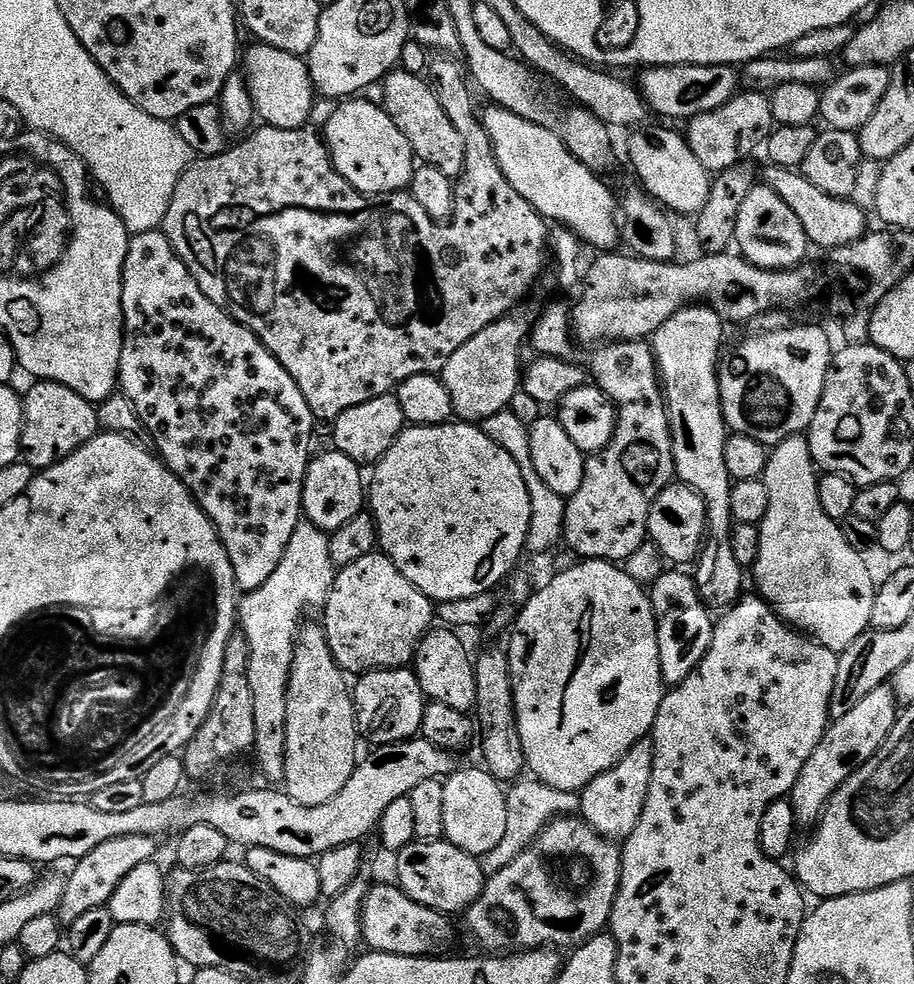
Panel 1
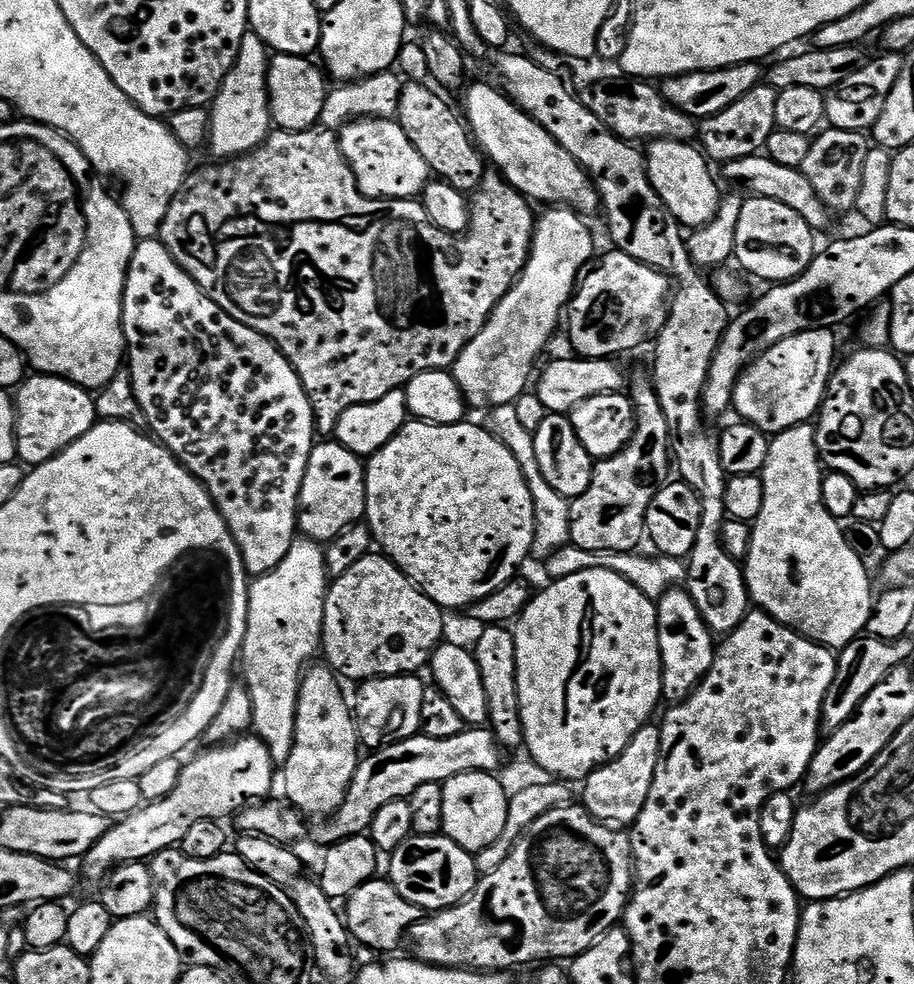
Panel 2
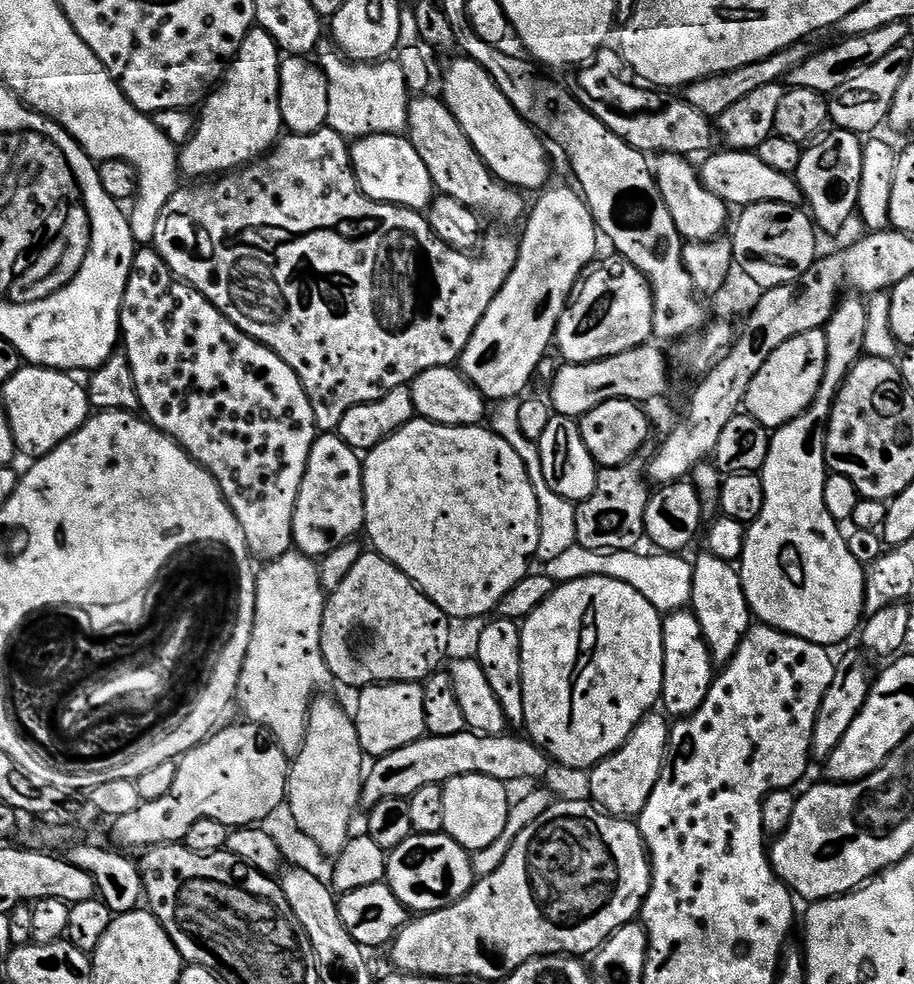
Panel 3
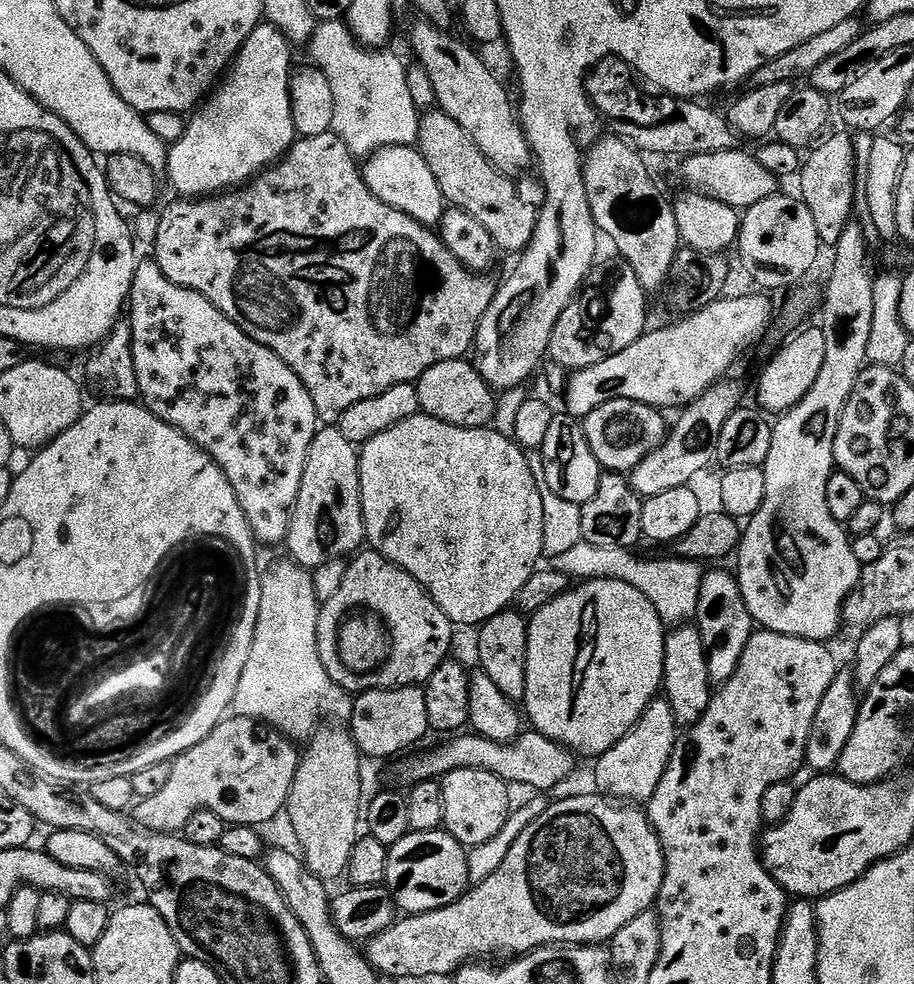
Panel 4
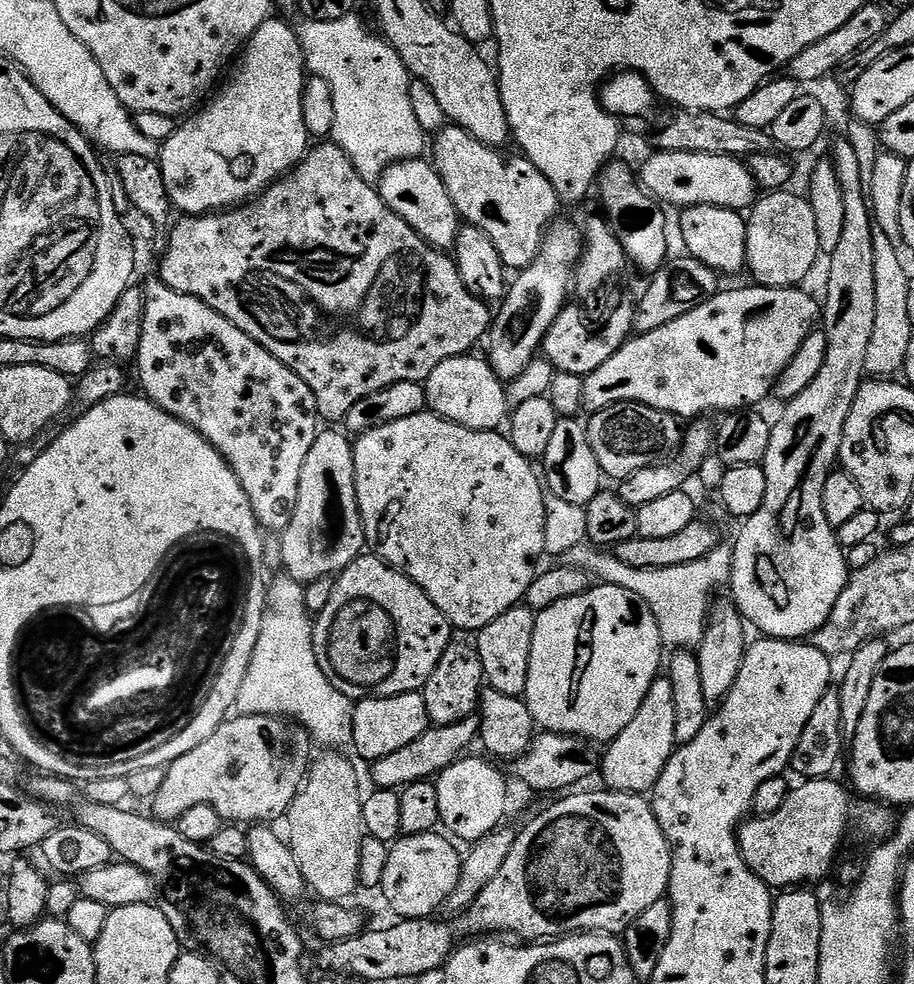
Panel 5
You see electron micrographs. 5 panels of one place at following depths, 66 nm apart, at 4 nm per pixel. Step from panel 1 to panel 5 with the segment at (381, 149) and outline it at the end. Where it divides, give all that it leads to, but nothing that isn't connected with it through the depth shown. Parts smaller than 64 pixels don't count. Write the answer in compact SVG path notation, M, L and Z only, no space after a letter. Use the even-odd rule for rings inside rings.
M427 159L399 160L397 164L392 164L380 175L378 191L386 206L407 222L428 243L429 248L455 249L456 235L462 227L460 214L454 202L450 202L450 194L446 194L442 178Z

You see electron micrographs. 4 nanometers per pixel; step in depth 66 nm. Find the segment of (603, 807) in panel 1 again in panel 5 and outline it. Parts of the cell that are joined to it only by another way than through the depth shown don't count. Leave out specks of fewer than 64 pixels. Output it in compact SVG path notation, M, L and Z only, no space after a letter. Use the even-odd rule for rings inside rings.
M657 678L650 686L646 699L642 702L642 707L638 709L638 714L634 714L630 726L626 726L626 730L622 730L622 734L618 734L618 738L611 740L607 745L608 753L606 751L603 753L602 773L605 789L613 792L634 792L637 794L648 794L655 789L662 770L670 762L673 752L678 747L674 738L675 716L674 686L667 678Z

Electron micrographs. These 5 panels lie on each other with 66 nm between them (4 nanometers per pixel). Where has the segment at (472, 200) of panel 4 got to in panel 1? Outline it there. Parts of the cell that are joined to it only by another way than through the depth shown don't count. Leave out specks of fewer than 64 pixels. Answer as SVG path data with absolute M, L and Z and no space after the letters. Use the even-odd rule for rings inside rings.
M393 70L384 77L383 88L385 98L382 99L382 107L394 126L406 134L406 142L410 142L417 161L442 170L442 174L447 176L461 176L466 162L466 146L462 142L462 134L454 130L454 122L450 122L446 110L442 110L442 102L438 102L427 79L415 72Z

